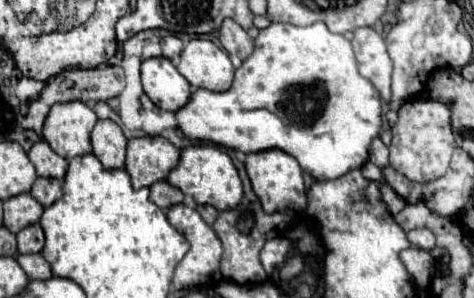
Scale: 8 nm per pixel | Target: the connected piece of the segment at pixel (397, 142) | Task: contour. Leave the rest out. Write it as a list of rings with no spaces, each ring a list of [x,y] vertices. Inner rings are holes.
[[[409,100],[399,108],[399,120],[395,122],[389,146],[389,166],[397,172],[405,174],[409,180],[415,182],[431,182],[441,178],[449,168],[451,152],[455,150],[451,120],[449,120],[449,106],[433,100]]]

